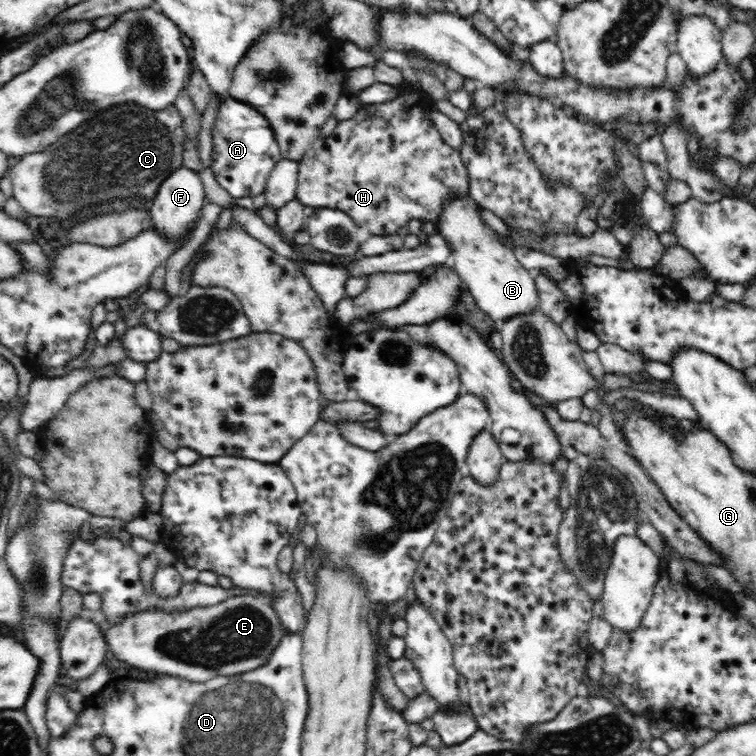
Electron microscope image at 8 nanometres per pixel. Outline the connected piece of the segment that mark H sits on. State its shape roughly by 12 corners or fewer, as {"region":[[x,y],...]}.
{"region":[[402,83],[298,161],[298,202],[369,236],[470,197],[461,154]]}

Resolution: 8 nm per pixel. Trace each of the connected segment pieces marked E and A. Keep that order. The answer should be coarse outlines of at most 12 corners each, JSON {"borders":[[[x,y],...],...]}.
{"borders":[[[248,593],[146,609],[107,647],[128,668],[190,682],[264,666],[286,633]],[[220,102],[210,167],[236,199],[282,160],[268,119]]]}

